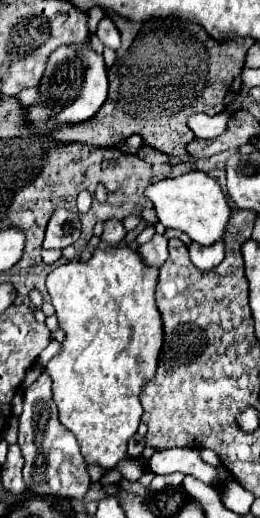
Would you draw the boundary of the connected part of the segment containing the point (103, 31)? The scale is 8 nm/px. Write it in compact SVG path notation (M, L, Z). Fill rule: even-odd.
M105 16L105 18L97 24L97 36L101 38L101 42L103 42L107 48L117 50L117 48L121 46L119 30L117 30L117 26L113 24L113 20L111 20L109 16Z

